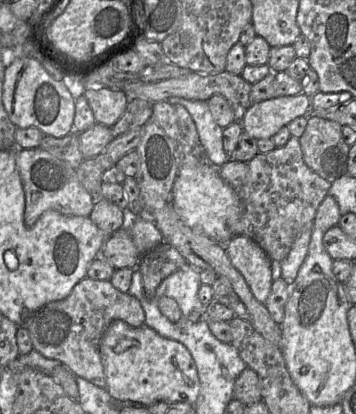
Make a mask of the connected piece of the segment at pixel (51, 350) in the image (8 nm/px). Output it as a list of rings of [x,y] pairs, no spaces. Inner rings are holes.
[[[85,277],[73,287],[66,298],[50,302],[32,313],[23,323],[23,327],[29,333],[33,349],[42,356],[58,360],[75,376],[106,389],[99,344],[104,332],[115,320],[121,320],[133,328],[144,325],[145,313],[140,301],[129,293],[117,290],[110,280]]]

